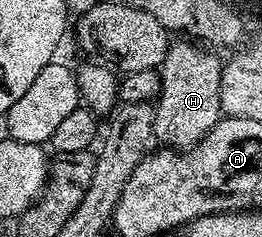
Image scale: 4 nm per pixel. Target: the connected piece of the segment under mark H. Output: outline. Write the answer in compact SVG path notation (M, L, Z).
M171 42L160 68L162 90L154 107L154 139L166 149L196 146L224 115L220 101L223 60L197 42L186 42L190 43Z

